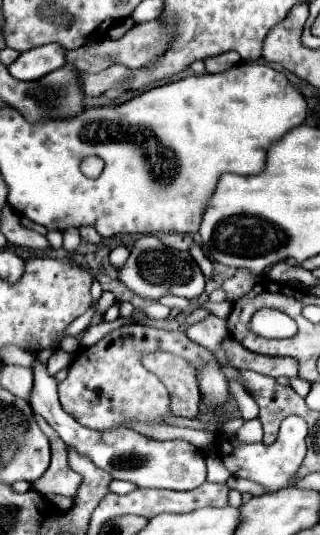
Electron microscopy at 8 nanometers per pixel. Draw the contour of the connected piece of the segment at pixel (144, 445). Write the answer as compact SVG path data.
M38 352L34 354L34 386L30 392L30 406L36 414L44 416L48 424L60 434L60 438L76 448L80 454L88 456L98 468L106 470L112 478L116 480L128 480L136 484L138 488L164 488L164 490L194 490L202 482L206 482L206 464L204 464L204 454L192 446L190 442L184 440L170 440L170 442L158 442L146 436L140 436L138 432L130 428L116 428L116 430L104 430L96 432L92 428L84 428L78 424L70 414L66 414L58 402L58 392L56 392L56 380L48 374L46 364L38 358Z

